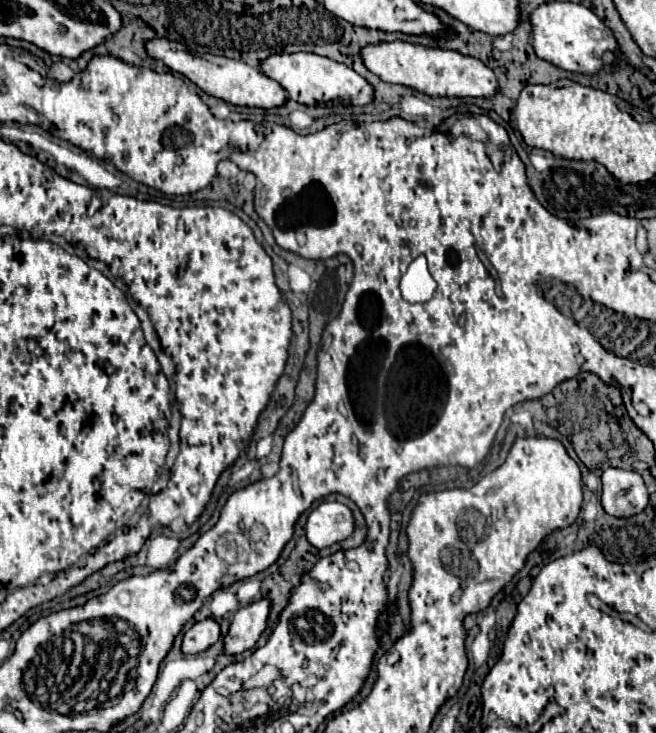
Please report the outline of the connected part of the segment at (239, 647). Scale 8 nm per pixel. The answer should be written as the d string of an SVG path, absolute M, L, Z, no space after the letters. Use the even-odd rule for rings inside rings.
M260 598L234 614L228 636L224 638L226 654L242 654L244 650L256 646L258 638L268 628L270 606L272 602L268 598Z

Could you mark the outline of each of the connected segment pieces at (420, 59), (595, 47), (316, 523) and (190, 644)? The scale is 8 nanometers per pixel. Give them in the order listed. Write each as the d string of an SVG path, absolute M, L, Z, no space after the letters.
M388 42L378 46L366 46L362 50L366 68L380 76L384 82L408 86L420 94L438 98L492 98L496 94L496 76L494 72L472 56L462 56L450 50L436 50L414 46L408 42Z
M548 2L534 10L532 14L532 46L534 52L552 62L558 68L580 72L586 76L598 76L604 68L602 56L606 52L614 54L614 66L622 66L620 52L616 52L616 36L612 30L586 6L574 2Z
M322 502L306 522L306 538L314 548L328 548L352 536L356 520L342 502Z
M206 618L202 622L196 622L186 634L182 642L182 652L186 654L198 654L204 652L208 646L220 640L220 624L214 618Z

